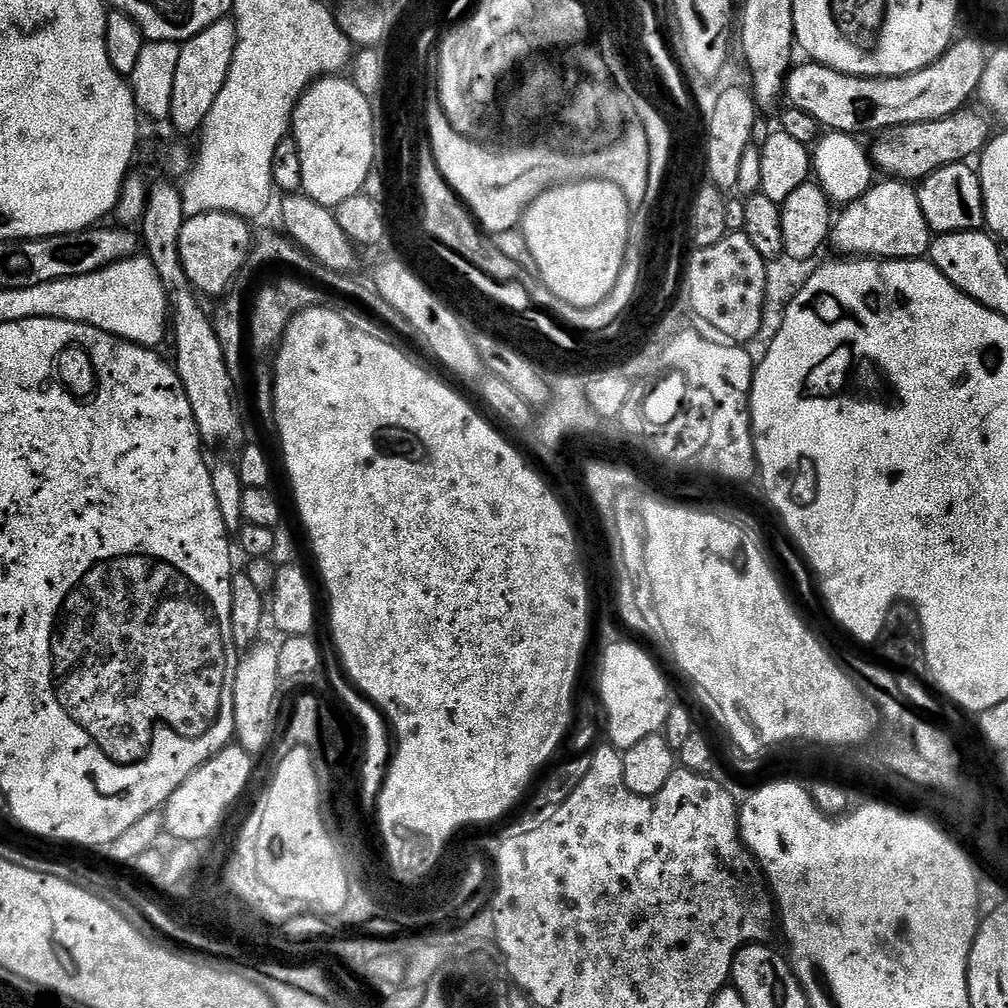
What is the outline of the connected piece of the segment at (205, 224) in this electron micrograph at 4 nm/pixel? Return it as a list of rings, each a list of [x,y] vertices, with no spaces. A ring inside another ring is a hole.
[[[211,212],[201,216],[189,216],[182,226],[180,254],[186,278],[190,278],[193,289],[205,297],[223,297],[235,282],[236,275],[249,263],[254,232],[249,221],[228,212]]]

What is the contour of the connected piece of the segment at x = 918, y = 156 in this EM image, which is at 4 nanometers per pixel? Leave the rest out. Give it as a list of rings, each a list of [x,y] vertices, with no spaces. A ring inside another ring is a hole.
[[[972,107],[961,108],[955,116],[931,120],[925,124],[909,124],[885,135],[880,138],[885,140],[878,141],[873,148],[870,148],[873,165],[879,171],[881,168],[885,177],[905,182],[919,182],[947,164],[971,161],[973,157],[983,152],[985,144],[994,132],[994,124],[989,113],[979,107],[976,107],[977,109]]]

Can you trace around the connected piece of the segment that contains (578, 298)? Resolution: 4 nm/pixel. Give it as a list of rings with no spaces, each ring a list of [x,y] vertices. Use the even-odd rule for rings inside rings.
[[[580,180],[557,183],[536,197],[524,211],[522,233],[544,285],[570,306],[593,308],[618,282],[633,219],[618,186],[604,180]]]

